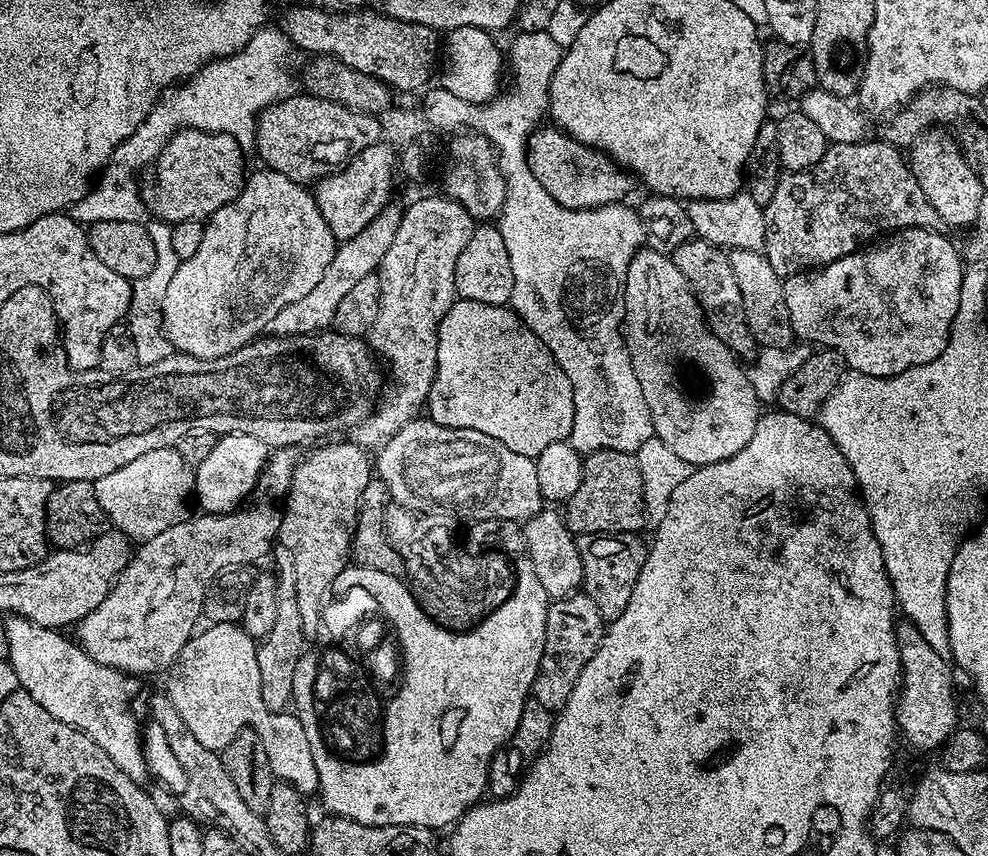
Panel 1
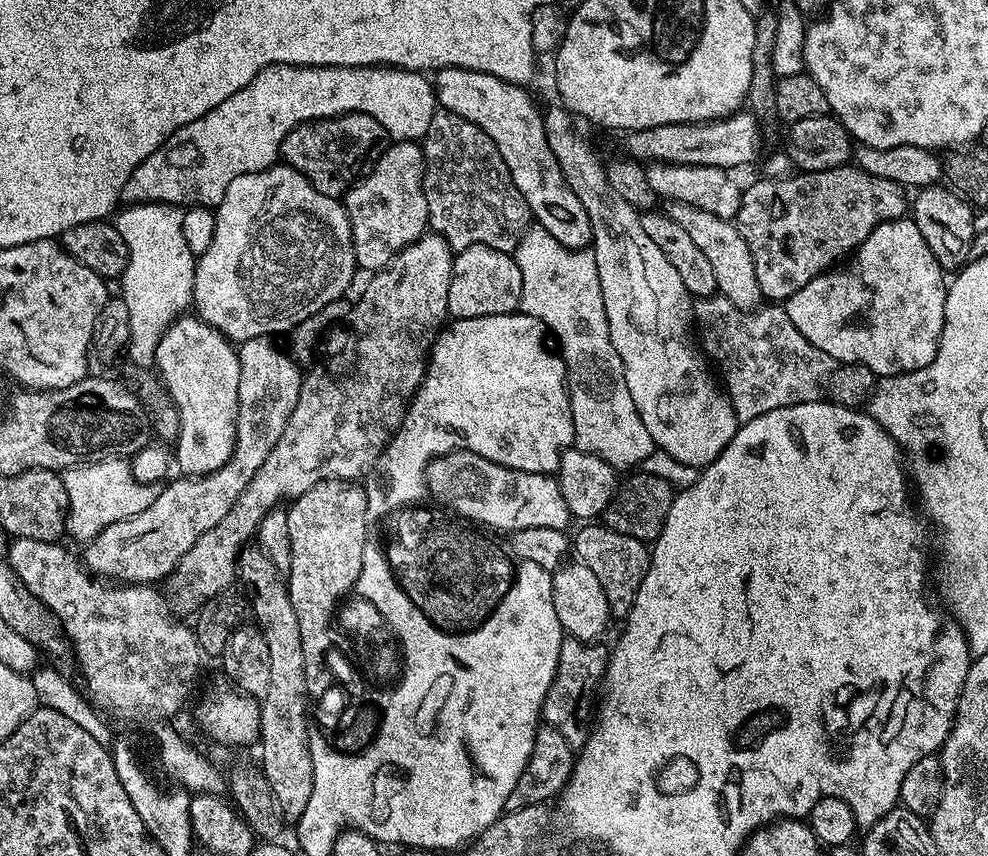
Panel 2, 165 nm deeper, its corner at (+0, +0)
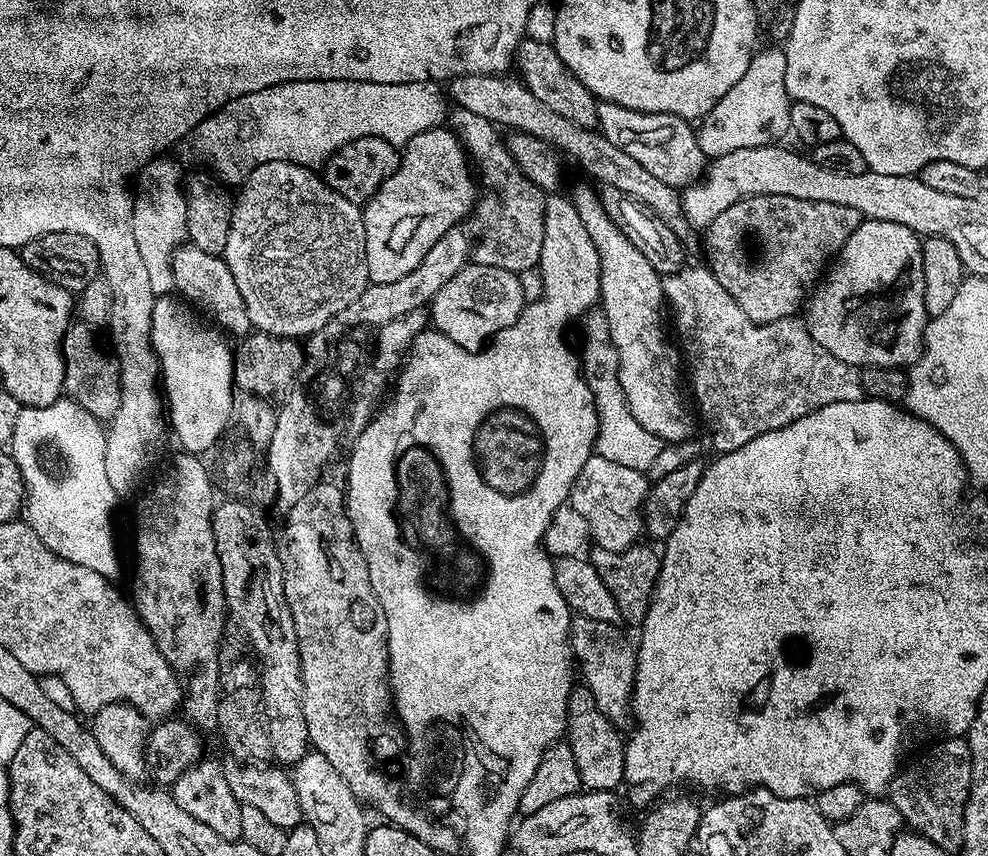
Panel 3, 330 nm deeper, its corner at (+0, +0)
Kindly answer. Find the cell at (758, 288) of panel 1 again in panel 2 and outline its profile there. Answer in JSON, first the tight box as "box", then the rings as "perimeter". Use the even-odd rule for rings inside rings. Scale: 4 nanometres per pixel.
{"box":[666,200,761,310],"perimeter":[[[677,200],[667,205],[666,215],[678,222],[678,226],[686,230],[686,234],[690,234],[698,250],[702,250],[702,255],[714,268],[719,295],[734,302],[734,306],[749,310],[755,309],[761,303],[758,274],[754,274],[754,258],[750,254],[750,246],[746,246],[746,238],[742,238],[733,221],[723,220],[718,218],[718,214],[709,214],[707,210],[698,210],[698,206],[690,206]]]}

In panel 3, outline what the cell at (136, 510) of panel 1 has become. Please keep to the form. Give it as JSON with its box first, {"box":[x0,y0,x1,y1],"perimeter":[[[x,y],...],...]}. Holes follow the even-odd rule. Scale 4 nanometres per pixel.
{"box":[10,428,120,578],"perimeter":[[[18,428],[18,436],[12,436],[10,448],[18,448],[16,465],[20,468],[20,476],[24,480],[26,495],[22,509],[23,523],[30,525],[34,534],[51,550],[62,558],[74,562],[78,566],[86,566],[98,574],[109,578],[116,578],[120,572],[120,560],[116,557],[116,540],[112,537],[112,511],[116,508],[118,493],[114,486],[110,486],[110,478],[106,478],[106,462],[88,462],[84,458],[81,467],[71,469],[67,475],[46,475],[37,469],[36,454],[24,452],[22,446],[26,439],[21,439],[24,432]]]}

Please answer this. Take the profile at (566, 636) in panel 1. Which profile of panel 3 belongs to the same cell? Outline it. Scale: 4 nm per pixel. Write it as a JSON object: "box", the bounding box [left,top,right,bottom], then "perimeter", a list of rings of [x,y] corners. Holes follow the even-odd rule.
{"box":[566,686,625,792],"perimeter":[[[583,686],[573,687],[570,698],[568,699],[568,726],[566,729],[566,742],[570,746],[570,750],[574,750],[574,762],[578,765],[578,774],[580,775],[580,783],[587,791],[590,792],[610,792],[619,789],[624,784],[624,746],[625,737],[619,736],[617,725],[610,722],[610,718],[606,718],[606,714],[602,714],[602,710],[598,710],[598,702],[594,702],[594,694],[590,694],[590,690]]]}

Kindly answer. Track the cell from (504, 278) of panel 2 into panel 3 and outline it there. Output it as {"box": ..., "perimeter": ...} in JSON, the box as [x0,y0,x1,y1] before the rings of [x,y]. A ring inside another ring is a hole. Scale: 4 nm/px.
{"box":[430,262,525,352],"perimeter":[[[469,262],[454,274],[454,278],[450,278],[450,282],[446,282],[446,286],[442,286],[442,290],[438,290],[438,294],[434,294],[430,324],[435,331],[446,334],[446,338],[467,352],[478,352],[493,336],[506,330],[506,326],[514,326],[525,303],[519,275],[496,266]]]}

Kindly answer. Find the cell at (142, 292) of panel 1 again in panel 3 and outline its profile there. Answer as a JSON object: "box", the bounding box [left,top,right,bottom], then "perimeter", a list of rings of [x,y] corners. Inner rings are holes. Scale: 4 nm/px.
{"box":[131,156,187,297],"perimeter":[[[170,156],[149,160],[134,178],[131,210],[134,242],[149,273],[150,288],[157,297],[173,291],[172,255],[187,239],[186,200],[181,182],[180,168]]]}

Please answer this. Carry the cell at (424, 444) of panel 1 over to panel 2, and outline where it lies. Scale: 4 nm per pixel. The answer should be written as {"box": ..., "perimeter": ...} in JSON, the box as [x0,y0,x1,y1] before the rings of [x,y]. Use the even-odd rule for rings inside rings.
{"box":[426,450,570,534],"perimeter":[[[457,450],[448,452],[445,456],[437,456],[426,469],[427,480],[428,488],[436,499],[433,501],[437,505],[455,512],[458,516],[464,516],[467,520],[474,520],[485,529],[495,530],[497,533],[500,531],[504,532],[503,534],[511,534],[529,526],[550,526],[550,530],[565,530],[569,527],[570,517],[566,498],[562,498],[559,479],[552,474],[543,476],[519,472],[473,452]]]}

